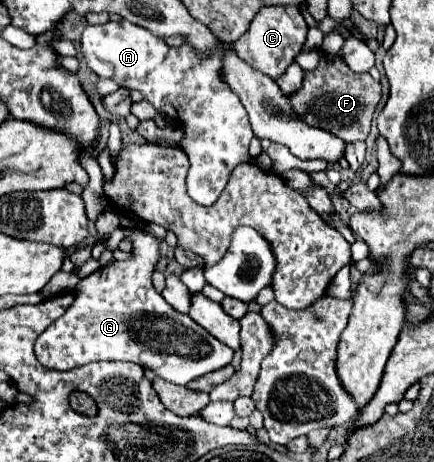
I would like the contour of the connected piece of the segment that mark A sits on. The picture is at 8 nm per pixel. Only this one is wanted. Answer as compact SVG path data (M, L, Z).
M122 20L88 26L80 38L80 50L88 68L100 78L110 78L122 88L142 92L144 100L160 114L164 112L182 124L184 136L180 148L190 160L186 176L188 196L200 206L212 206L222 194L228 174L232 174L238 164L250 160L248 144L254 136L240 98L236 98L220 78L220 58L224 58L224 54L212 50L212 54L202 56L188 44L172 48L150 30Z

